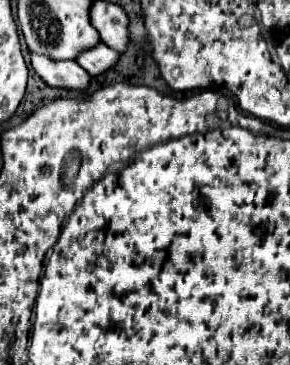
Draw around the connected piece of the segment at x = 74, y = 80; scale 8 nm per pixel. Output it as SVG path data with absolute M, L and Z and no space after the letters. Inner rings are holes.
M32 54L32 68L50 88L86 92L90 86L90 74L72 60L54 62L48 56Z

